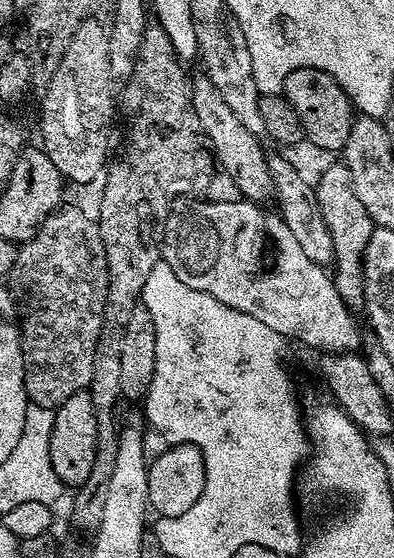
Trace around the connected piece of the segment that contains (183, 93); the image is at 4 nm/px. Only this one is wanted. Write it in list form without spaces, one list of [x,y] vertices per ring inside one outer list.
[[[149,26],[134,62],[134,72],[123,86],[129,145],[125,148],[125,160],[119,161],[114,168],[112,165],[104,177],[101,216],[96,217],[109,285],[103,306],[101,337],[95,350],[95,366],[87,389],[95,402],[97,453],[95,466],[91,466],[91,478],[87,478],[85,485],[76,489],[74,495],[77,497],[73,500],[73,524],[77,528],[96,529],[97,521],[101,519],[103,490],[107,482],[111,482],[115,470],[115,454],[119,450],[122,430],[122,425],[117,424],[117,403],[123,400],[119,386],[123,330],[127,330],[131,310],[139,307],[141,291],[151,270],[162,263],[161,238],[165,235],[166,221],[153,220],[153,212],[164,217],[170,211],[169,200],[183,195],[196,184],[207,183],[213,168],[215,172],[213,153],[199,126],[199,118],[195,118],[193,99],[189,96],[191,84],[187,76],[185,80],[180,66],[165,31],[160,26]]]

